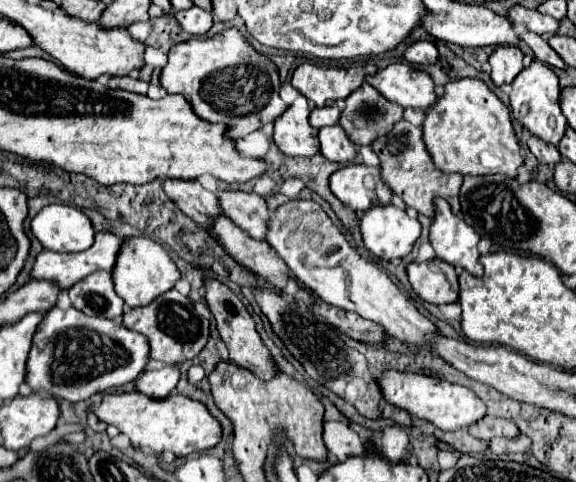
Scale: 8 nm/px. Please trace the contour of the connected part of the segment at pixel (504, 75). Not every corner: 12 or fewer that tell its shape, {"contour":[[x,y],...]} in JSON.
{"contour":[[500,46],[490,56],[490,78],[510,84],[522,72],[522,50]]}

